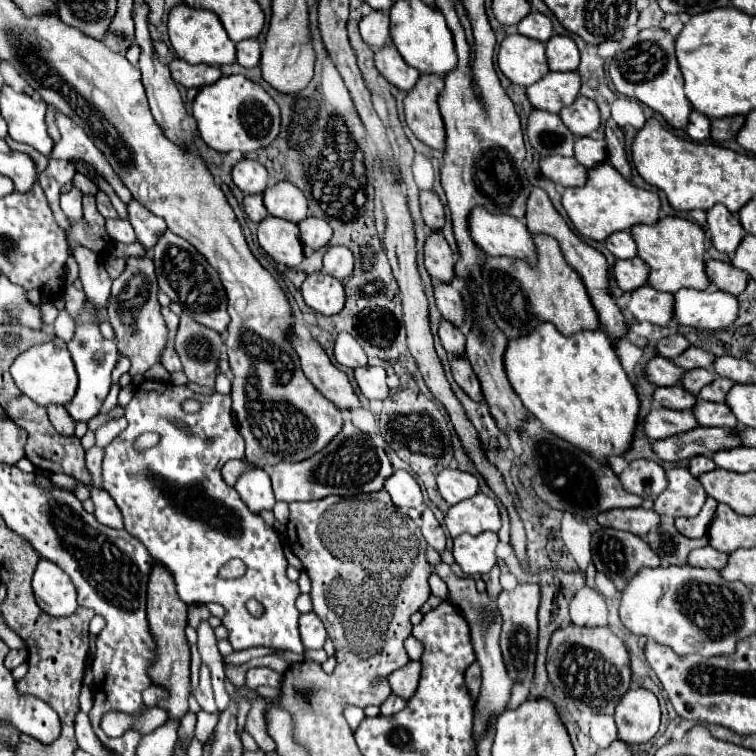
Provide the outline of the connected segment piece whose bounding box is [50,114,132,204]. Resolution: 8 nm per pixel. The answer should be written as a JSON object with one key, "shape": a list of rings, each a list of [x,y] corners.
{"shape":[[[58,114],[56,124],[61,134],[61,140],[54,146],[50,156],[52,158],[62,158],[62,160],[72,160],[72,158],[86,160],[114,188],[118,198],[126,204],[132,198],[132,194],[128,192],[124,182],[116,176],[116,172],[108,164],[108,160],[104,158],[104,154],[88,138],[88,134],[73,120],[70,120],[68,116],[64,116],[64,114]]]}

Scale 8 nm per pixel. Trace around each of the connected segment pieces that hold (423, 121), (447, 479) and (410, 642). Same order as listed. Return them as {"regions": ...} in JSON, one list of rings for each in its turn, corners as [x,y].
{"regions":[[[[420,74],[418,84],[404,98],[404,114],[408,128],[420,142],[434,150],[444,150],[444,124],[438,110],[438,94],[444,88],[444,80],[432,74]]],[[[446,468],[438,476],[438,490],[446,504],[454,506],[466,498],[472,498],[472,494],[478,494],[478,480],[468,472]]],[[[414,636],[406,638],[406,642],[404,642],[404,648],[406,648],[406,652],[408,652],[410,660],[420,660],[420,656],[422,656],[422,652],[424,652],[422,644],[420,644],[420,642],[418,642]]]]}

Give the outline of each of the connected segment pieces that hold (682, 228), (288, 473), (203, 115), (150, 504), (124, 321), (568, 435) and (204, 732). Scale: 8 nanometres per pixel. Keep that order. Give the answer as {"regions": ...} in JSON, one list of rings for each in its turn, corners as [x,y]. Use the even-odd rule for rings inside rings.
{"regions":[[[[664,216],[656,224],[636,224],[630,228],[630,234],[636,242],[638,256],[650,268],[648,272],[648,286],[666,292],[666,290],[680,290],[680,288],[694,288],[706,290],[710,280],[704,272],[704,230],[684,218],[678,216]]],[[[344,422],[340,434],[318,454],[310,456],[304,462],[280,462],[276,466],[262,466],[272,480],[276,500],[282,502],[308,502],[320,500],[330,494],[336,496],[356,496],[362,492],[378,492],[388,476],[392,476],[392,464],[386,452],[374,446],[372,438],[360,432],[352,422]]],[[[242,74],[222,76],[218,82],[200,88],[192,102],[192,114],[198,122],[200,138],[216,152],[256,152],[268,148],[280,132],[278,104],[260,84],[248,80]]],[[[144,380],[136,388],[134,398],[124,408],[128,420],[126,430],[120,432],[104,450],[104,488],[114,498],[116,506],[124,516],[124,528],[146,546],[156,564],[164,566],[172,574],[178,596],[186,604],[216,602],[224,606],[224,626],[228,628],[228,640],[234,650],[246,650],[252,646],[272,646],[302,654],[304,646],[300,642],[298,626],[300,612],[296,610],[296,598],[300,594],[300,588],[296,582],[290,582],[286,578],[288,562],[282,552],[280,538],[274,528],[268,528],[260,516],[248,510],[248,506],[240,500],[238,492],[230,488],[220,474],[220,468],[228,460],[244,458],[244,438],[236,430],[230,404],[230,396],[218,392],[212,396],[202,396],[194,394],[188,386]],[[188,398],[196,398],[202,404],[196,414],[188,414],[182,410],[182,402]],[[174,418],[188,422],[194,436],[186,436],[184,430],[176,428],[170,422]],[[144,432],[160,434],[160,442],[146,452],[136,452],[132,444]],[[232,558],[240,558],[246,564],[246,574],[238,580],[220,580],[218,570]],[[250,598],[256,598],[264,606],[264,614],[260,618],[254,618],[246,610],[244,604]]],[[[128,258],[126,272],[112,282],[112,294],[108,300],[108,320],[116,334],[118,352],[130,360],[129,374],[144,376],[144,372],[160,362],[160,356],[168,344],[168,328],[160,314],[160,304],[156,300],[158,282],[154,274],[154,264],[150,258]]],[[[538,324],[528,336],[508,340],[504,370],[526,410],[556,436],[576,444],[600,462],[630,448],[640,402],[602,330],[564,336],[554,324]]],[[[198,712],[198,722],[196,722],[196,740],[202,744],[210,738],[214,726],[218,722],[218,714],[208,714],[208,712]]]]}

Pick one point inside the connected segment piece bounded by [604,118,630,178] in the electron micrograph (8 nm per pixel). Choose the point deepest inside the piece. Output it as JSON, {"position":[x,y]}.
{"position":[614,138]}

